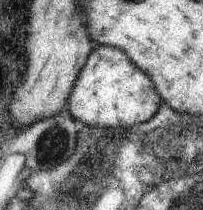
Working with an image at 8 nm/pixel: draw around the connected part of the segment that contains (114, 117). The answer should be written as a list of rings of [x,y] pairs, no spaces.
[[[96,45],[81,69],[67,101],[73,119],[91,127],[128,128],[147,122],[163,99],[152,79],[125,55],[121,48]]]

